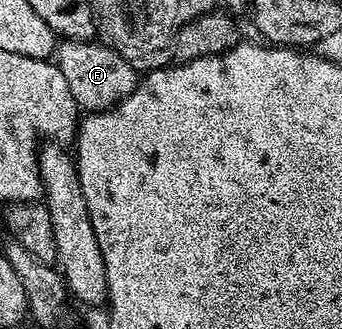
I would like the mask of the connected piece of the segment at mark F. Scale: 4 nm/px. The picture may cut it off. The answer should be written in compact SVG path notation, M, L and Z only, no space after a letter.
M94 39L59 40L56 45L56 64L64 75L64 80L68 82L72 99L76 99L79 110L86 113L99 113L114 108L138 86L140 80L139 70L134 69L128 59Z

